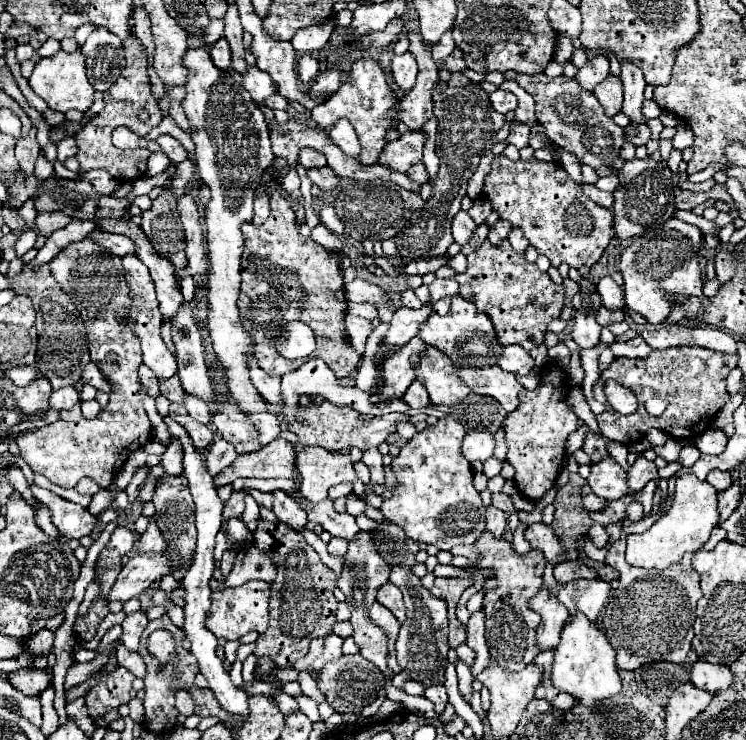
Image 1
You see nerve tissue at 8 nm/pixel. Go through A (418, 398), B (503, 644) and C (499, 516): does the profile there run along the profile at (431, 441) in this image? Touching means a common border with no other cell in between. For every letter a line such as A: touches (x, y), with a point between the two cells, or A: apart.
A: apart
B: touches (469, 544)
C: touches (484, 519)

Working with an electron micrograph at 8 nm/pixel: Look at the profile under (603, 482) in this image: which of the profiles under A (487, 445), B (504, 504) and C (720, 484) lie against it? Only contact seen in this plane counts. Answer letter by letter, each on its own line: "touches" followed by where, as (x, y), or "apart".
A: apart
B: apart
C: apart

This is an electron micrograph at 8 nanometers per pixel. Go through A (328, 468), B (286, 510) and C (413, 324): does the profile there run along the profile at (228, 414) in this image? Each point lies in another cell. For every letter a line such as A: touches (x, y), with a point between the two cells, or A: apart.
A: apart
B: apart
C: apart

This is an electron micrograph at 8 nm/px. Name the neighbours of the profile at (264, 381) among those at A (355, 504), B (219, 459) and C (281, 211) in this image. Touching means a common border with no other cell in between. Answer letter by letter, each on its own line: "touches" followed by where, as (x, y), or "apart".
A: apart
B: apart
C: touches (264, 370)

